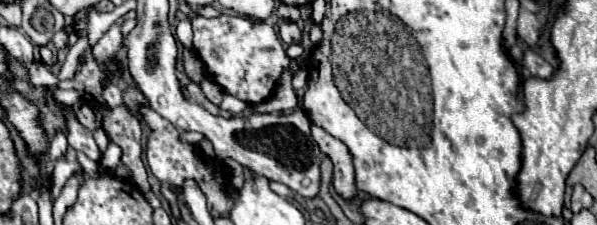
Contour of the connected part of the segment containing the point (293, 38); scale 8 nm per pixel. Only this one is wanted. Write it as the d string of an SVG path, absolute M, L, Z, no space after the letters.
M283 21L281 23L279 35L287 45L301 45L301 29L291 21Z

